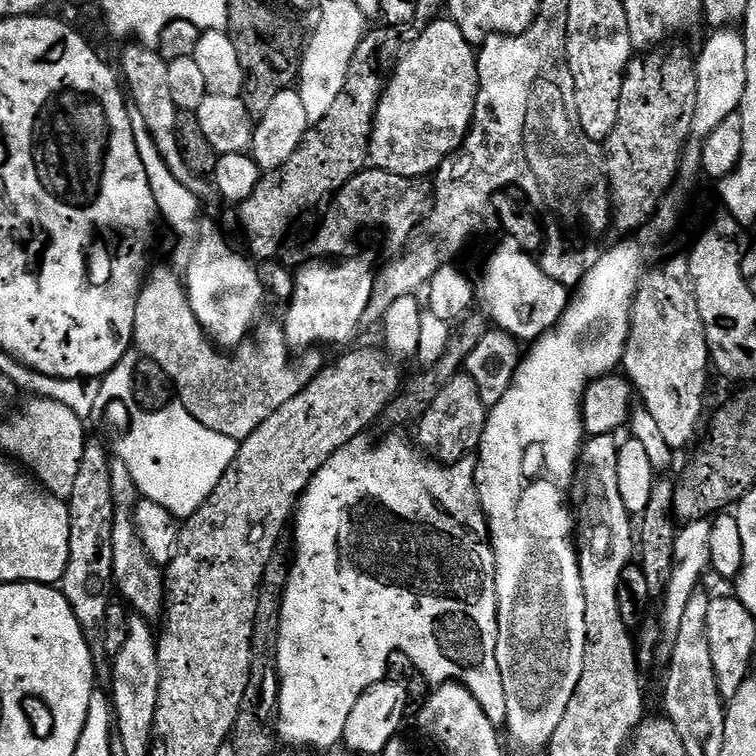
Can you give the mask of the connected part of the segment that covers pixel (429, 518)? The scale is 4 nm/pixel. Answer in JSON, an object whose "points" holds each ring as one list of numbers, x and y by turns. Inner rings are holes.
{"points":[[392,434,396,436,388,436,385,440,380,440,377,444,371,444,370,441,364,440,368,438,357,438,351,440,342,450,338,450,324,463,316,472,315,478,308,483,308,489,304,495,299,497,298,503,294,509,294,528,296,524,296,552,294,551,294,559,292,562,292,573,288,579,288,585,284,587,284,601,282,602,282,610,280,611,280,637,278,638,278,646,276,647,276,668,280,671,280,715,278,717,278,736,281,741,284,740,288,744,293,744,296,748,332,748,335,744,339,745,344,738,346,730,346,718,350,718,350,710,354,710,354,702,358,702,358,698,370,686,380,683,385,679,388,670,388,659,390,654,395,652,405,652,410,654,412,659,412,667,417,673,420,672,429,680,429,685,439,686,441,684,457,683,478,702,478,706,486,714,486,718,491,724,500,726,508,719,506,714,506,694,502,690,502,678,496,673,496,635,498,634,498,598,496,597,496,559,494,558,494,550,492,542,488,535,488,518,480,508,480,495,476,493,476,461,475,455,463,456,457,464,449,464,447,466,429,458,423,451,417,450,411,443,400,437,400,434]]}

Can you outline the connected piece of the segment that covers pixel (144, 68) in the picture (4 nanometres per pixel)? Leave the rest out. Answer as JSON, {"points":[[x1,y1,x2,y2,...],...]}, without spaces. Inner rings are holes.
{"points":[[147,43,132,44,124,52,124,58,120,62,123,70,123,79,126,81,126,92,130,97,131,107,135,115,144,123,146,131,152,135,151,147,162,154,170,174,174,174,176,180,183,184,191,185,194,174,186,166,186,162,180,153,178,138,176,137,176,123,178,122,178,110,174,106,174,98,170,95,170,70,168,61,160,57,159,51,148,47]]}

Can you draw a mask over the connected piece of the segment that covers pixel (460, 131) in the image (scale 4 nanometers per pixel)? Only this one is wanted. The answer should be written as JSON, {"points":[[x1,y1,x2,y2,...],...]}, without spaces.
{"points":[[441,18,428,24,426,30,404,49,403,56,396,61,394,71,384,85,384,93,376,107,372,137,368,143,371,167,381,168,390,174,428,178,447,156,463,146,464,139,472,128,476,95,480,89,477,55,477,49,450,18]]}

